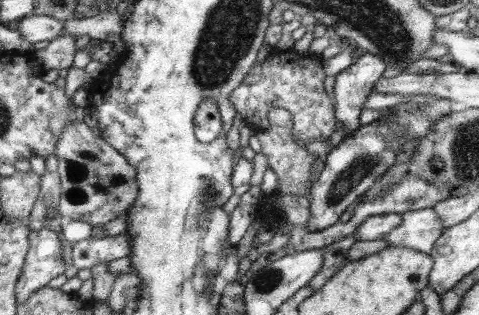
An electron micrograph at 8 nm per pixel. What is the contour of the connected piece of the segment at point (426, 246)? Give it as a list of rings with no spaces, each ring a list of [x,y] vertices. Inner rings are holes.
[[[433,208],[401,213],[397,228],[383,235],[383,240],[394,247],[407,247],[430,256],[435,241],[443,233],[443,224]]]

